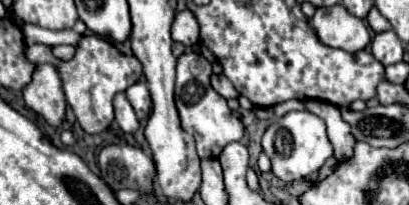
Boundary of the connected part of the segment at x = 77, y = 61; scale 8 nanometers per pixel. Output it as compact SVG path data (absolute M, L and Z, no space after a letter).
M83 35L75 47L75 55L69 61L61 61L51 55L45 45L27 47L27 57L33 63L51 63L63 81L63 91L69 107L73 109L79 125L87 133L101 133L113 123L113 97L125 91L129 85L141 79L141 63L135 57L127 57L115 43L99 35Z

